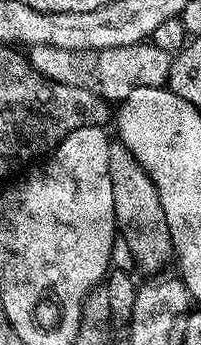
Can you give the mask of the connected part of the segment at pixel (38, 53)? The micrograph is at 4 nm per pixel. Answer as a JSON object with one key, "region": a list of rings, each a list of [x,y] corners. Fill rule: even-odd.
{"region":[[[143,42],[132,46],[104,48],[97,52],[73,52],[72,50],[60,50],[56,46],[33,45],[29,49],[28,59],[36,71],[47,76],[49,80],[55,80],[57,84],[87,88],[100,94],[106,100],[121,102],[124,98],[128,98],[128,94],[132,94],[132,90],[136,90],[140,86],[163,87],[170,78],[172,56],[171,53],[160,50],[155,44]]]}

